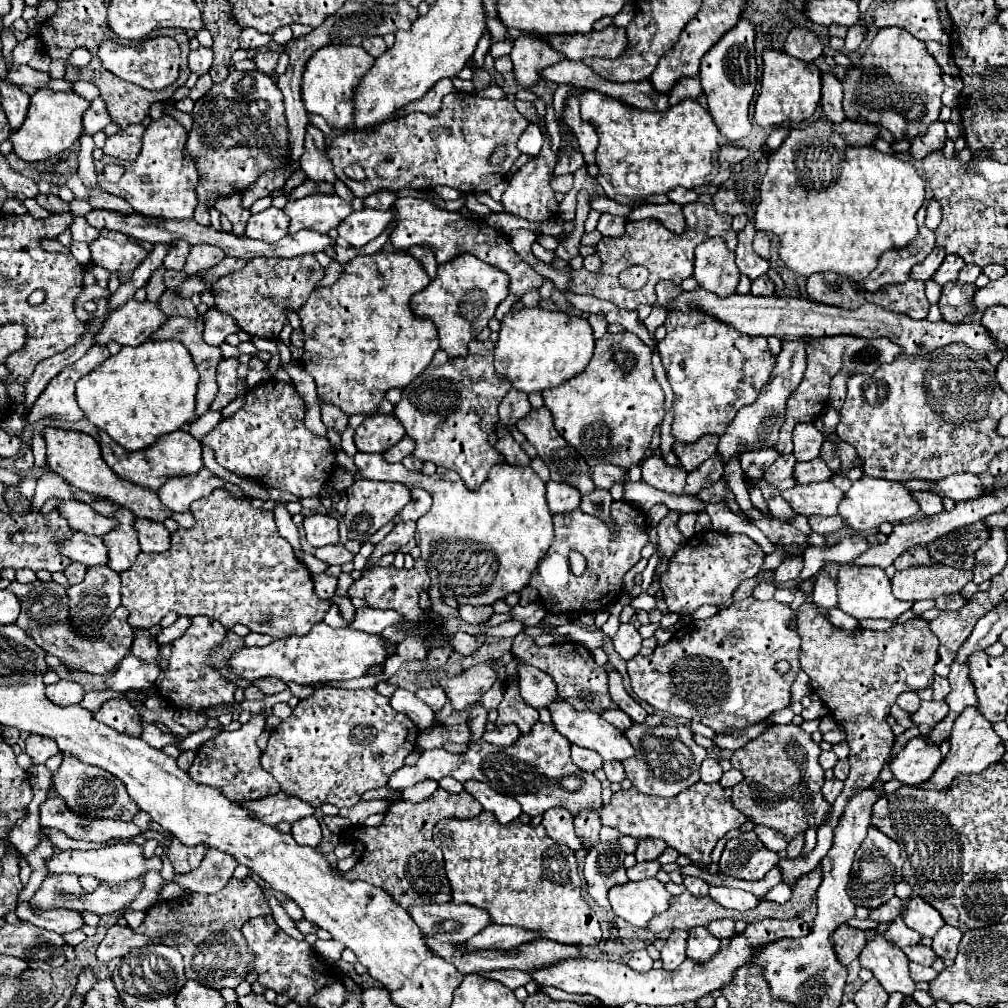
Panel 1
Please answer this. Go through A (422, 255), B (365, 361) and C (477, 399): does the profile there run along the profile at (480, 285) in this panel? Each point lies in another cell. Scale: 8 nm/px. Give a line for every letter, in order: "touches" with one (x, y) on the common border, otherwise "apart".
A: touches (436, 272)
B: touches (425, 316)
C: touches (458, 356)

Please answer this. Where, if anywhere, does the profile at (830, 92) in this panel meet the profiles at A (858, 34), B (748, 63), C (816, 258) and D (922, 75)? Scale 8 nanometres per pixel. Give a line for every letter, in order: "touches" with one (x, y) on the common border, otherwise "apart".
A: apart
B: apart
C: touches (829, 120)
D: touches (842, 98)

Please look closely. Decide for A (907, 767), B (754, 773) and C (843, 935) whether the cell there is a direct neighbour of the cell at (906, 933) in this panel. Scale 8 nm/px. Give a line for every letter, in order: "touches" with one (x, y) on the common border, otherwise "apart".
A: apart
B: apart
C: apart

